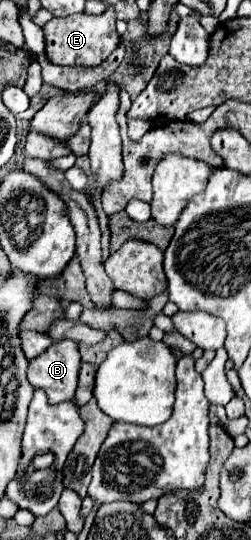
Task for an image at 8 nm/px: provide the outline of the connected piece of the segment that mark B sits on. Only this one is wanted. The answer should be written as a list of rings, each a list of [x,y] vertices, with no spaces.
[[[70,340],[54,342],[40,358],[28,362],[28,382],[48,396],[48,404],[72,400],[80,370],[78,344]]]

